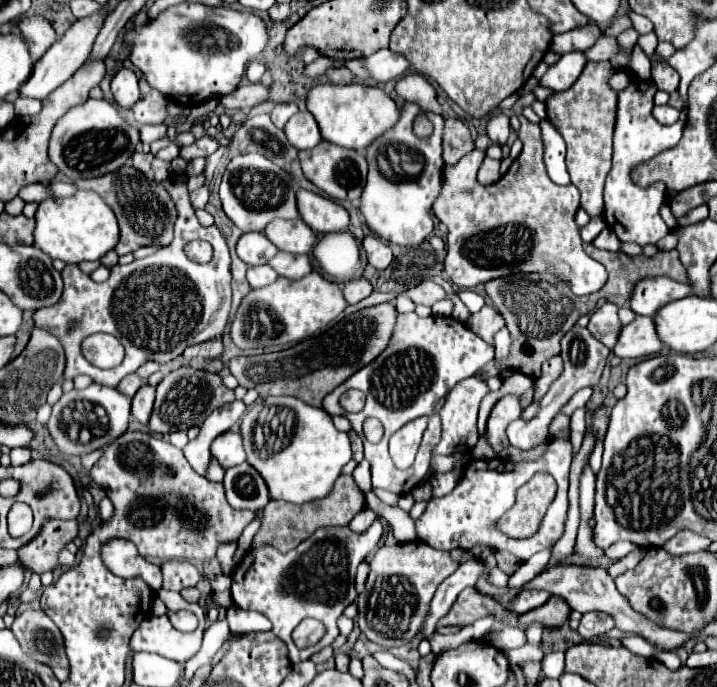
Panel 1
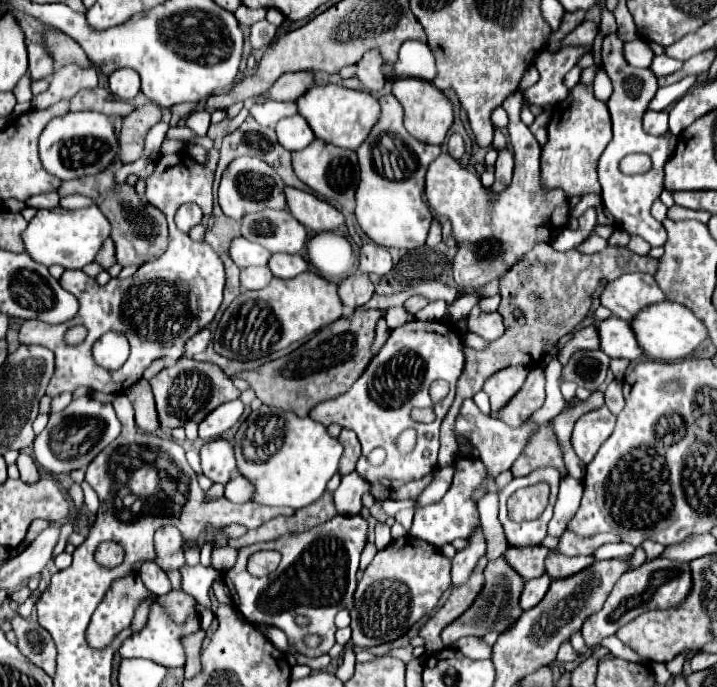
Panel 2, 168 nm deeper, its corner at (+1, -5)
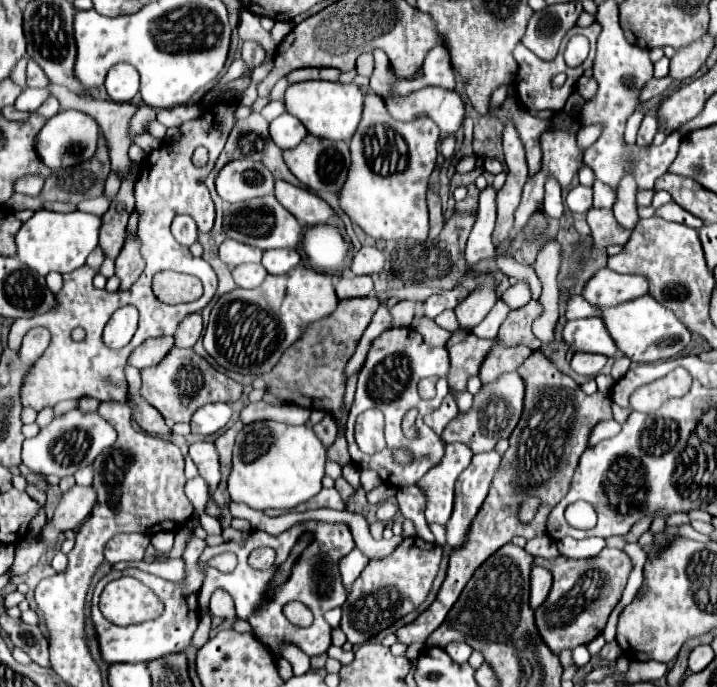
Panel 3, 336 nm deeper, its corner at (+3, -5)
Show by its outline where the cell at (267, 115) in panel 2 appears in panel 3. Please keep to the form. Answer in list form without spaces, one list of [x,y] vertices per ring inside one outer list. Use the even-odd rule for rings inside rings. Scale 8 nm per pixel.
[[[270,102],[270,104],[266,104],[264,108],[262,108],[262,116],[268,120],[268,122],[272,122],[274,118],[278,118],[280,114],[284,114],[286,110],[284,110],[284,102]]]

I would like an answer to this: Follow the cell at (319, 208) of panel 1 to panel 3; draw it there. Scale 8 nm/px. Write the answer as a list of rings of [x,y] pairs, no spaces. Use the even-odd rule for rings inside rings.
[[[276,180],[274,196],[304,226],[324,224],[334,216],[334,210],[322,198],[284,180]]]

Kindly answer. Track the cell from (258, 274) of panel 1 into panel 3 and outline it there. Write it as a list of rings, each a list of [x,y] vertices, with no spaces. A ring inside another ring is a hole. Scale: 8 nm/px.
[[[240,264],[232,270],[234,282],[240,288],[256,288],[266,278],[266,268],[262,264]]]

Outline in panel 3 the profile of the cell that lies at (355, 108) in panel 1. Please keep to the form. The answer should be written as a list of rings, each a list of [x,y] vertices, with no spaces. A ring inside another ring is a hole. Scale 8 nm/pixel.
[[[308,80],[298,82],[286,88],[284,104],[286,112],[296,116],[310,134],[330,140],[350,140],[358,122],[362,118],[362,102],[364,94],[356,84],[338,84],[326,80]]]

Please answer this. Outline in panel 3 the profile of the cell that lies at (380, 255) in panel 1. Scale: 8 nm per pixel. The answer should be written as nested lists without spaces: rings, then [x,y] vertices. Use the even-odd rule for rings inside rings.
[[[362,246],[350,264],[350,272],[352,274],[376,274],[384,268],[384,254],[378,248],[370,248],[370,246]]]

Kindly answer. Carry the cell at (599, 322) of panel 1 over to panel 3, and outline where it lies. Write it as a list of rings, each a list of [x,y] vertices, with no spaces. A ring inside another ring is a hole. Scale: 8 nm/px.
[[[540,350],[532,352],[518,366],[518,374],[522,376],[526,386],[524,410],[518,426],[510,434],[510,446],[502,456],[500,468],[496,470],[496,476],[490,484],[486,502],[474,516],[466,534],[466,542],[460,548],[452,548],[448,572],[438,590],[436,600],[414,622],[396,630],[396,638],[402,644],[424,644],[426,638],[444,622],[448,610],[458,600],[462,588],[466,586],[474,570],[498,548],[508,544],[514,536],[524,536],[526,540],[530,540],[534,536],[546,534],[546,516],[562,500],[562,492],[568,492],[570,478],[578,466],[578,460],[588,448],[588,436],[592,428],[598,422],[612,418],[612,400],[606,394],[596,392],[592,396],[586,396],[580,386],[566,374],[558,372],[556,366]],[[530,496],[538,498],[540,506],[532,522],[524,524],[518,518],[518,510],[522,502]]]

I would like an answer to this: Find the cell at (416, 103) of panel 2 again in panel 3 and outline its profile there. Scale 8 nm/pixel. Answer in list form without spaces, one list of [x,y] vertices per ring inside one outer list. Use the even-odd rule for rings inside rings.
[[[422,88],[404,98],[386,98],[386,106],[392,118],[400,122],[410,122],[418,114],[428,114],[432,118],[442,136],[452,136],[458,132],[464,120],[464,100],[458,92],[442,90],[442,88]]]

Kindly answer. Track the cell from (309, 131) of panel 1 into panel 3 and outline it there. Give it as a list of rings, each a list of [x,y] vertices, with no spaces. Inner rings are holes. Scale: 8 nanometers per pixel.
[[[286,112],[270,122],[270,138],[282,150],[298,146],[306,134],[308,134],[308,130],[304,128],[304,124],[298,118],[294,118],[292,114],[286,114]]]

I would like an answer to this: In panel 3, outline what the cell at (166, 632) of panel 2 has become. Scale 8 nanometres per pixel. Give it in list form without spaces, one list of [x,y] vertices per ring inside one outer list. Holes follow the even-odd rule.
[[[190,534],[188,542],[186,542],[186,550],[184,550],[184,564],[186,564],[186,578],[182,582],[170,582],[164,578],[158,578],[154,574],[142,572],[142,570],[111,570],[94,588],[94,598],[92,598],[92,620],[94,620],[94,628],[96,628],[96,638],[98,638],[98,646],[100,646],[100,654],[102,660],[106,664],[116,664],[116,662],[150,662],[154,658],[162,658],[166,654],[172,652],[182,652],[190,646],[192,634],[198,626],[198,590],[202,584],[202,572],[198,568],[198,558],[202,554],[202,550],[206,548],[206,542],[202,538],[198,538],[196,534]],[[121,574],[121,575],[120,575]],[[120,576],[134,576],[138,578],[142,584],[146,584],[154,594],[160,596],[160,600],[164,602],[166,610],[158,620],[152,622],[144,622],[140,626],[128,626],[128,628],[120,628],[114,626],[110,622],[106,622],[106,618],[102,618],[100,610],[98,610],[98,596],[104,590],[105,586]],[[184,594],[184,600],[182,600]]]

